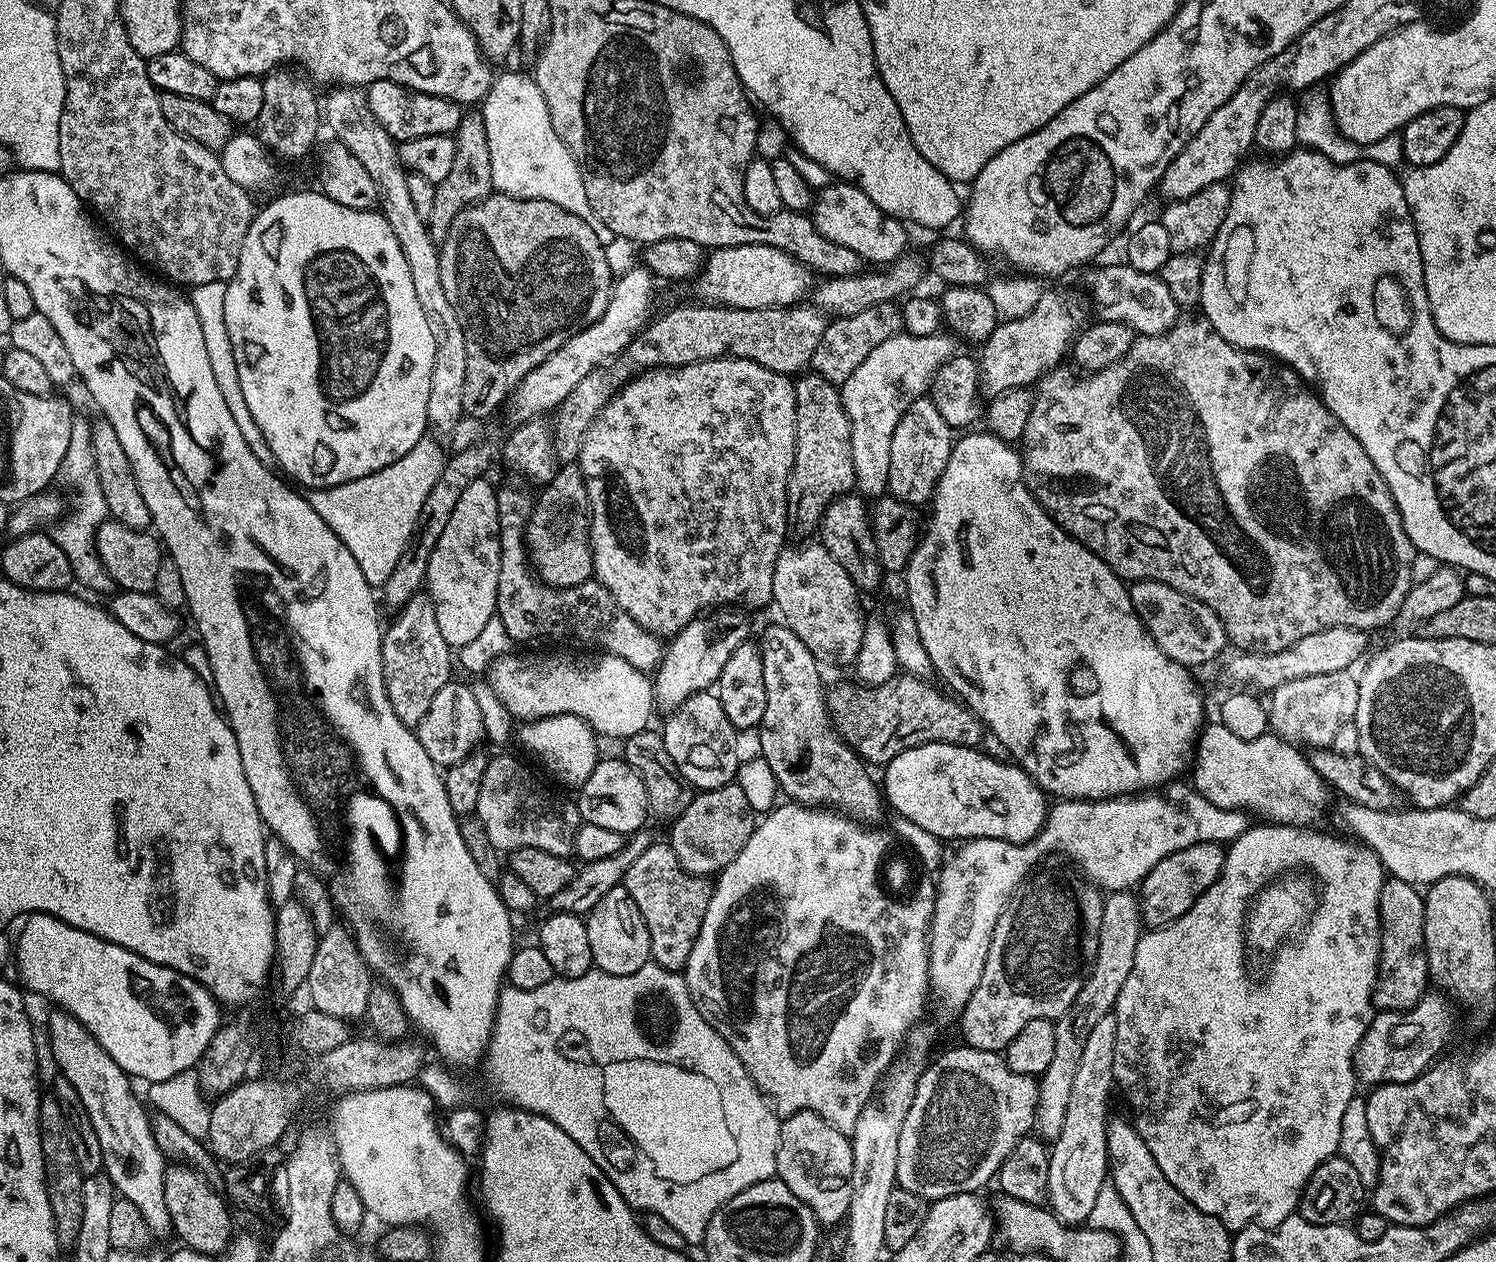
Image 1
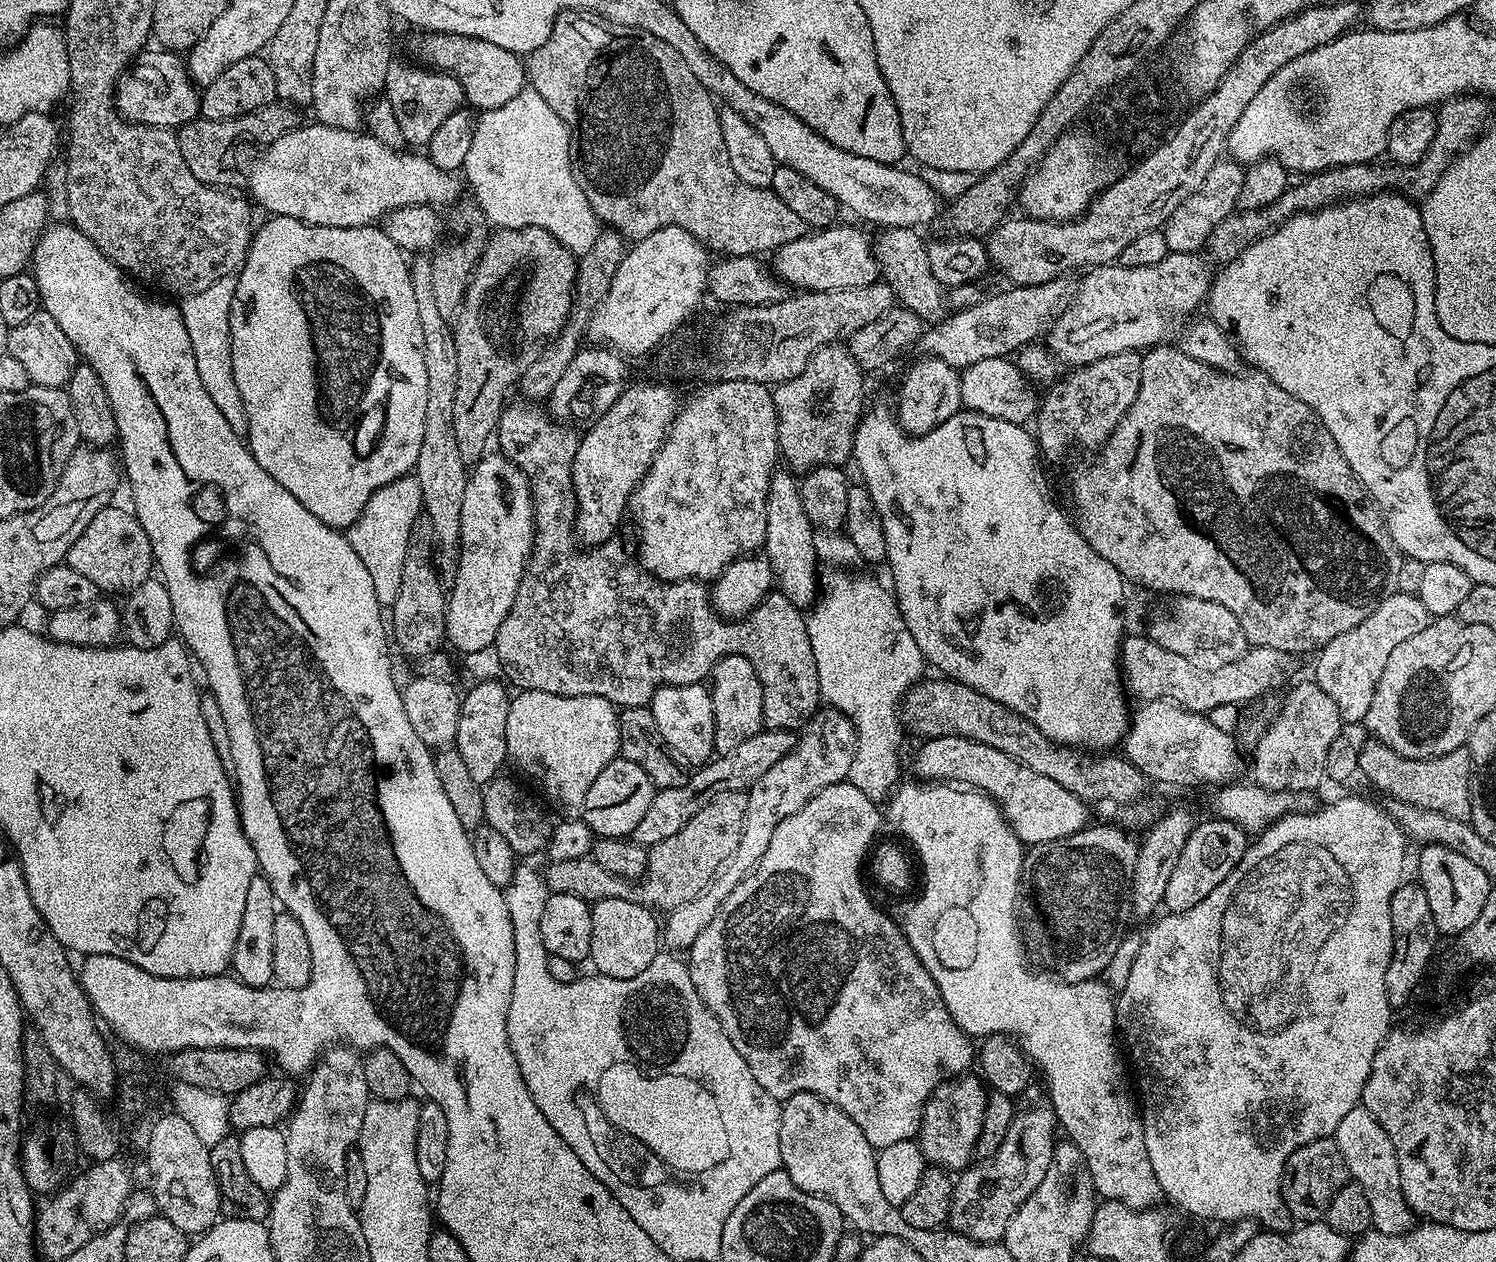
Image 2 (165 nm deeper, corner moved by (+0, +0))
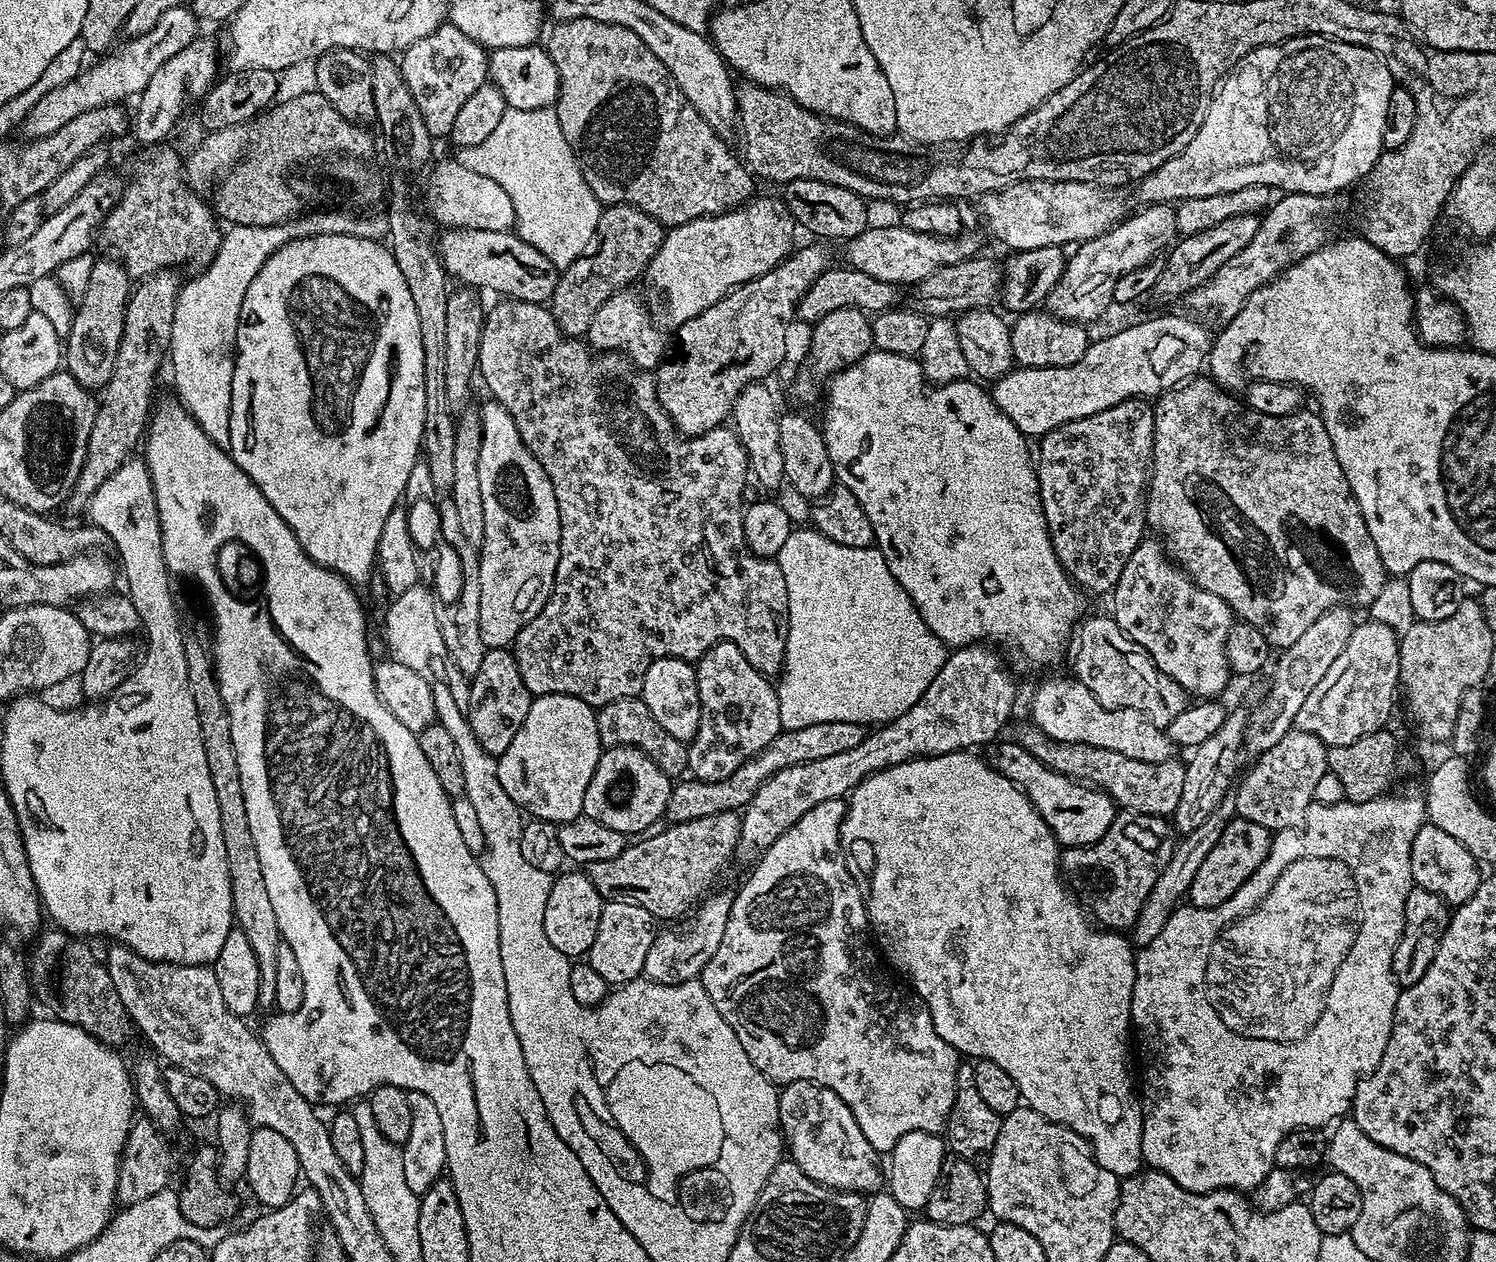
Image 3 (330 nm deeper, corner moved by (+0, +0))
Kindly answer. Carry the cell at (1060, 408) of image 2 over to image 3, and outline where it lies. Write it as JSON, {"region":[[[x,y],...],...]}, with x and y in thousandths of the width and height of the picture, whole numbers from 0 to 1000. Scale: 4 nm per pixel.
{"region":[[[757,315],[747,319],[747,322],[742,322],[734,328],[729,328],[726,331],[721,331],[718,334],[713,334],[705,341],[702,341],[699,345],[695,346],[695,361],[694,358],[694,367],[692,368],[693,380],[695,383],[695,397],[698,410],[701,414],[701,422],[705,433],[705,439],[707,439],[707,445],[713,452],[719,463],[721,463],[725,470],[738,469],[743,470],[746,465],[747,458],[750,458],[750,452],[753,452],[753,445],[755,445],[755,439],[762,429],[766,425],[766,413],[765,404],[766,402],[766,387],[767,378],[770,369],[770,348],[771,347],[771,331],[773,330],[771,321],[765,315]]]}

